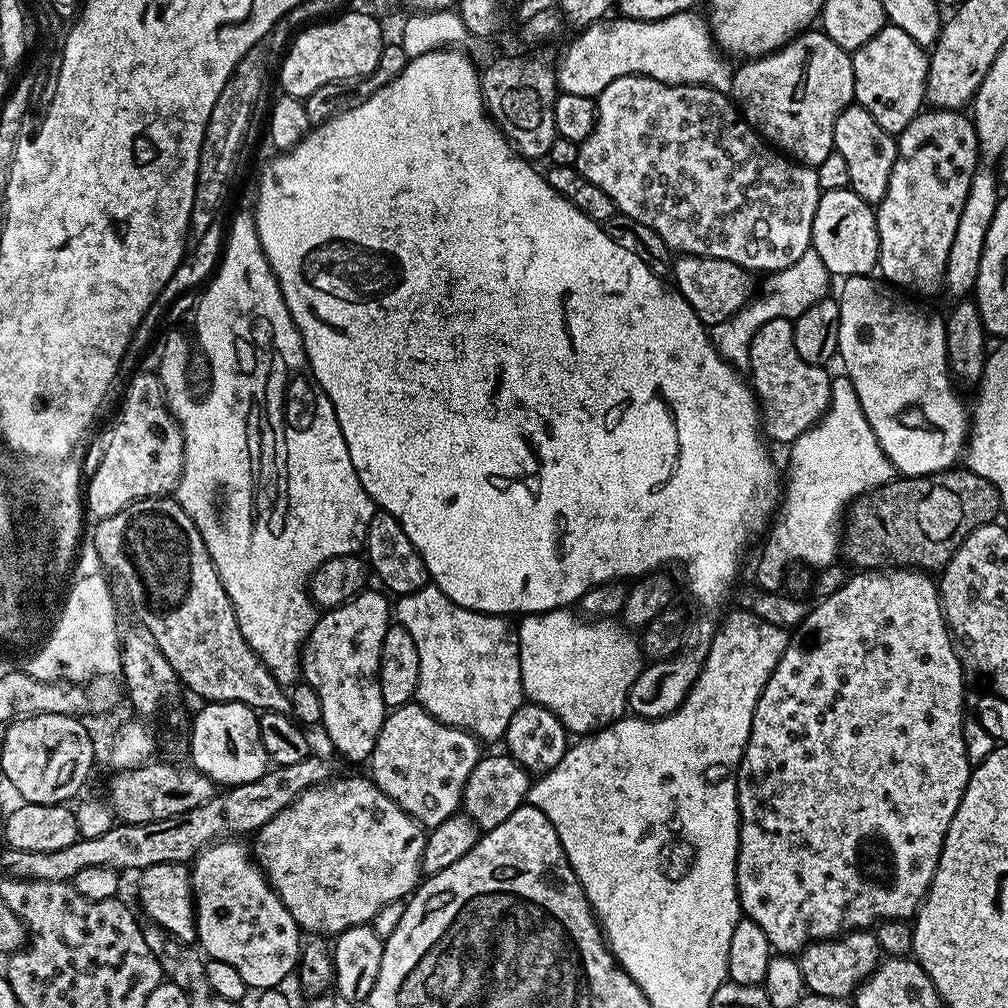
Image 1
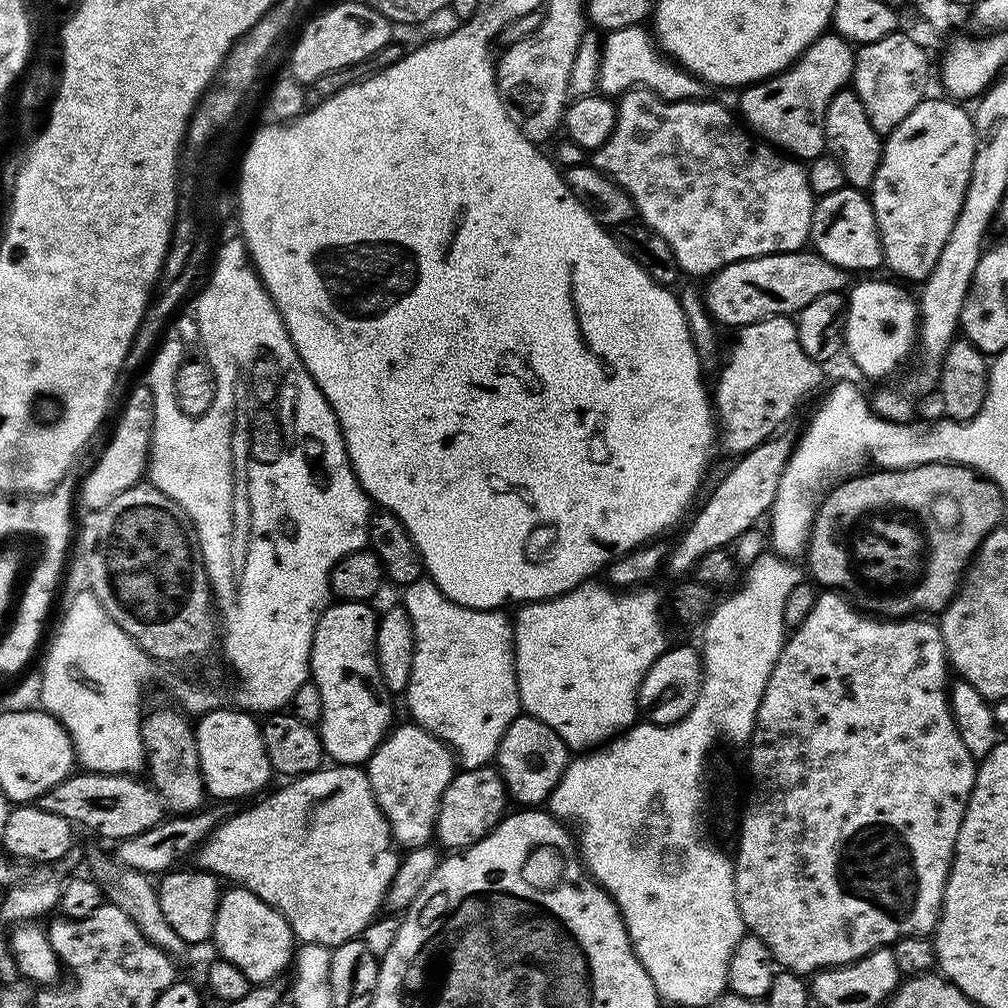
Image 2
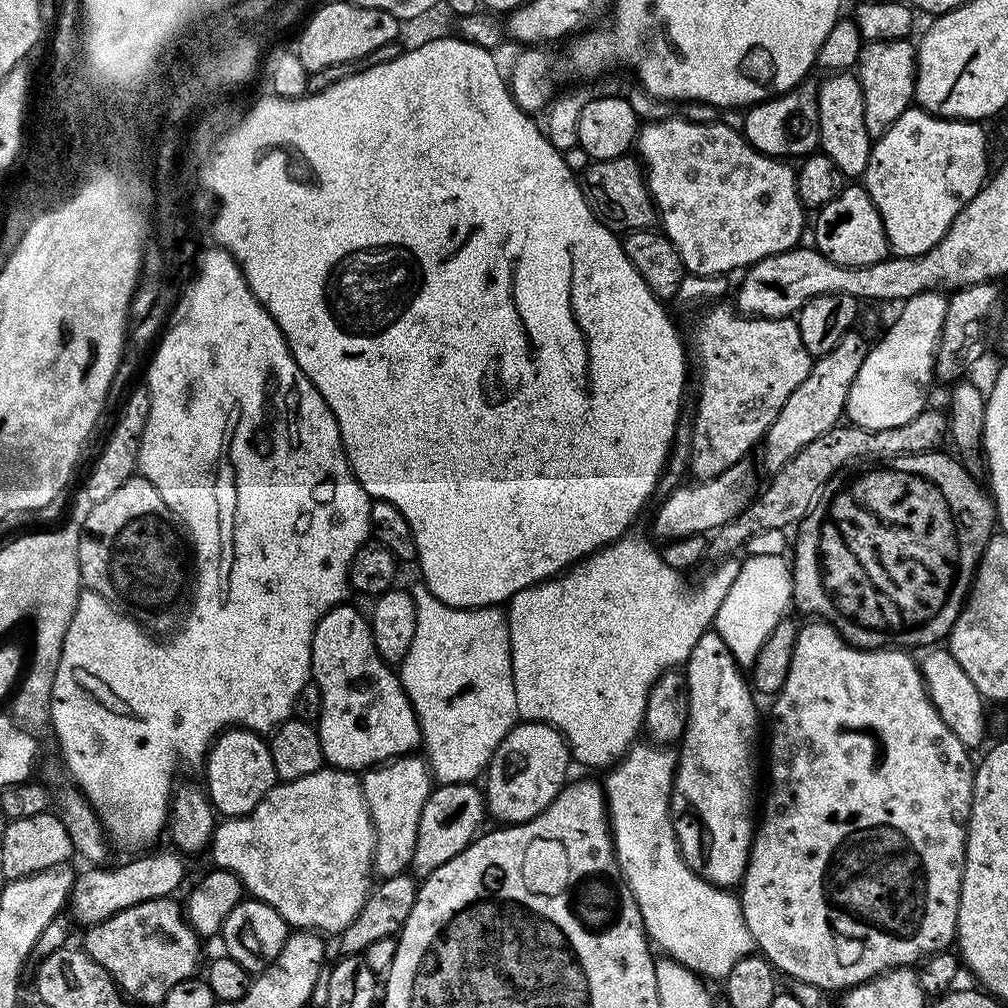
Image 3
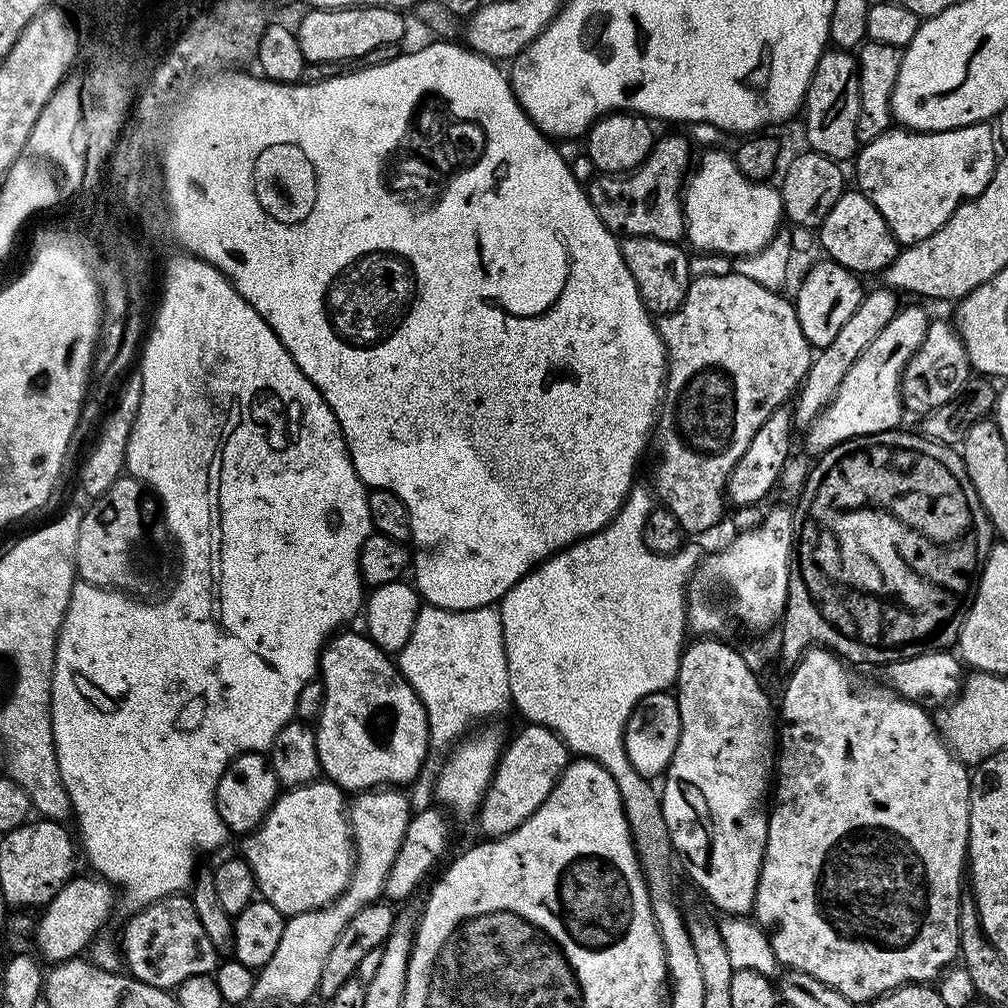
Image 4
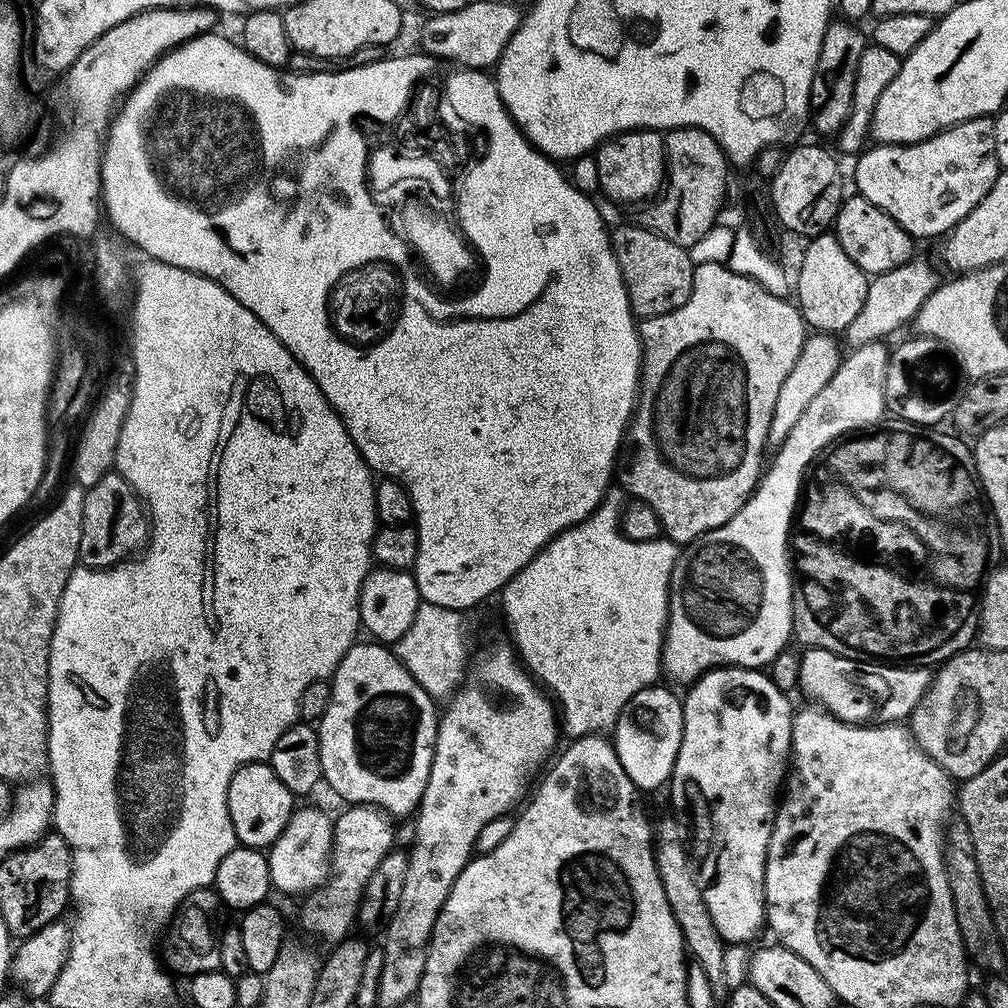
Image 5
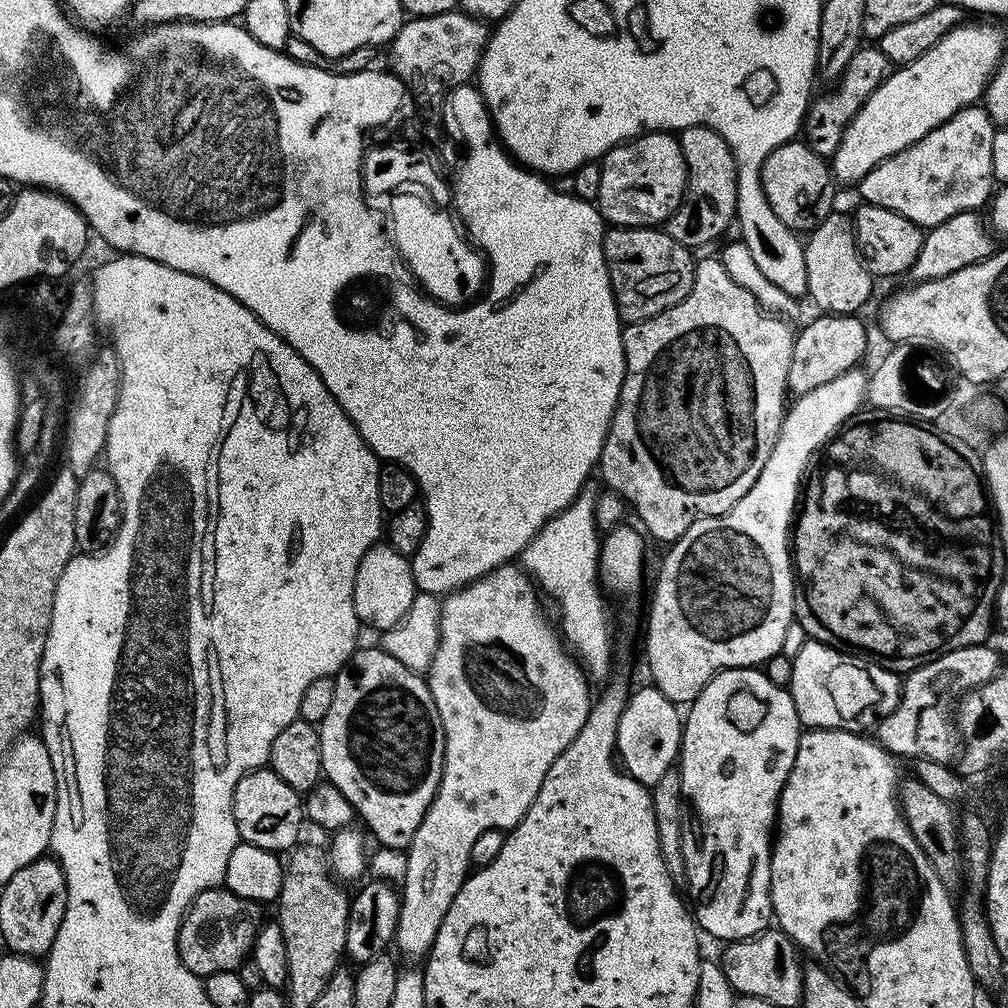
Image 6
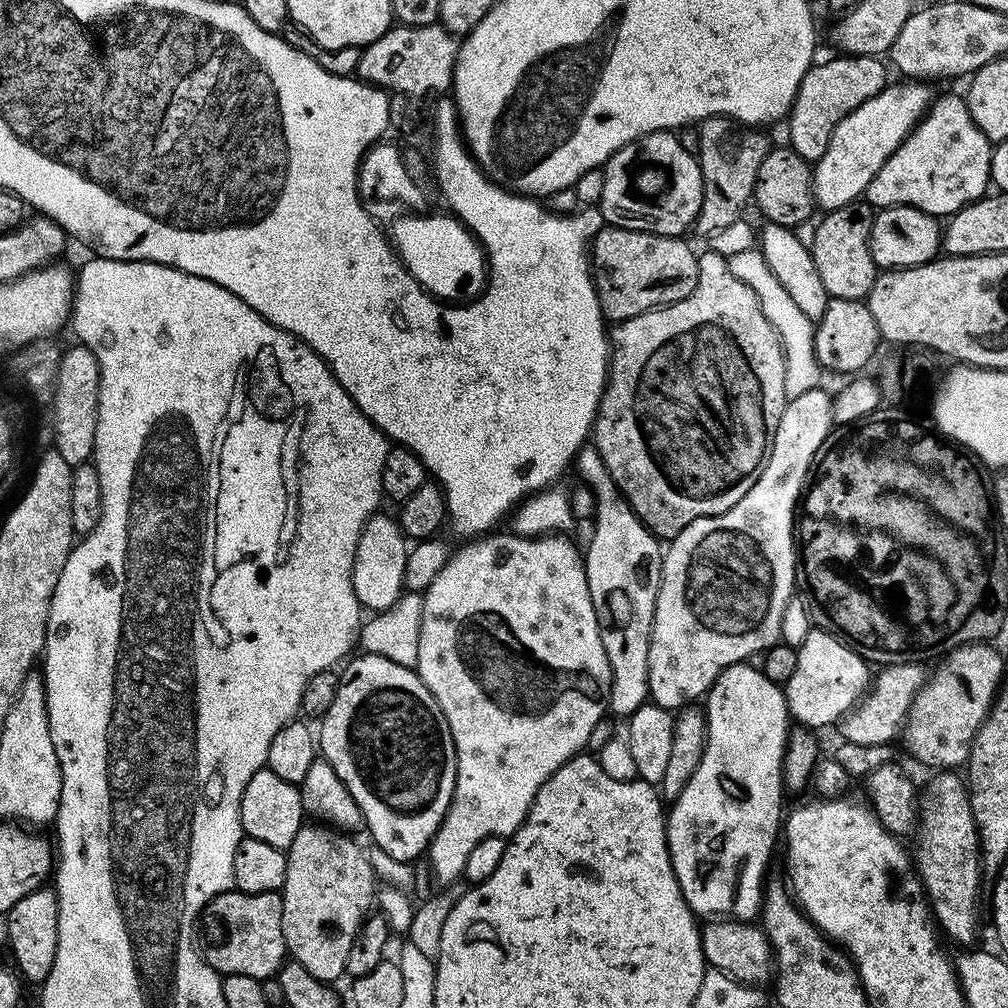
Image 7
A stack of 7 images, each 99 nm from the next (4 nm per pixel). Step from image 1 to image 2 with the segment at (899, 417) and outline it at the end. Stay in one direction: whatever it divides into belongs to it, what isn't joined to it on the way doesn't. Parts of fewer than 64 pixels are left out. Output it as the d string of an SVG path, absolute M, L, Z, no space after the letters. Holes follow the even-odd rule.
M864 278L861 280L864 280L861 282L861 284L853 283L851 285L850 291L847 293L846 299L848 302L848 316L844 320L844 343L846 345L846 352L849 352L850 355L852 355L852 360L854 363L856 363L856 368L858 371L861 372L864 376L869 376L872 380L884 380L887 378L888 375L891 374L891 372L896 372L899 370L900 367L903 366L904 363L908 360L908 355L913 355L914 349L917 347L918 344L918 300L915 295L912 296L910 293L907 292L904 287L901 286L899 283L893 282L891 279L888 280L868 280L872 278Z

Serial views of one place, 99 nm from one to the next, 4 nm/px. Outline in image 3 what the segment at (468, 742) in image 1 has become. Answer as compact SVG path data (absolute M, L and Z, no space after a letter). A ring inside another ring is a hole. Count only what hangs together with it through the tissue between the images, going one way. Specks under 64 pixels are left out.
M420 754L397 756L363 773L364 801L376 833L376 854L372 867L377 877L398 876L407 873L412 866L414 842L418 840L418 818L422 818L422 806L434 787L434 777L427 759Z

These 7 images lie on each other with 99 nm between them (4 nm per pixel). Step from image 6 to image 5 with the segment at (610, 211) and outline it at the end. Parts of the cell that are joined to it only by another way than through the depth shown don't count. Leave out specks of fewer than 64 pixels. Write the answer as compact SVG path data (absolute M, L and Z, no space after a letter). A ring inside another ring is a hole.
M634 128L630 132L618 132L595 149L594 155L598 162L600 192L610 199L620 204L636 204L639 200L651 201L661 191L666 179L666 165L664 137L659 131Z

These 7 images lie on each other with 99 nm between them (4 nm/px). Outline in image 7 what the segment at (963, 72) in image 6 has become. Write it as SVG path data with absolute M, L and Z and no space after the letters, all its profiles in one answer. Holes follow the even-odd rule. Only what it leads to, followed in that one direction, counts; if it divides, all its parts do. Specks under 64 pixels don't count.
M924 82L900 83L904 84L889 83L874 98L862 102L862 106L858 106L858 110L846 114L846 118L842 118L842 122L838 122L838 126L830 138L830 146L826 150L826 154L822 154L822 158L815 161L812 170L812 194L815 203L819 207L821 204L821 209L831 210L838 206L846 206L852 200L861 199L866 186L874 178L874 174L878 174L878 170L882 170L882 162L886 162L886 158L890 158L890 154L894 154L894 150L898 150L900 143L908 137L927 112L929 104L934 99L934 92L928 89L931 87Z

